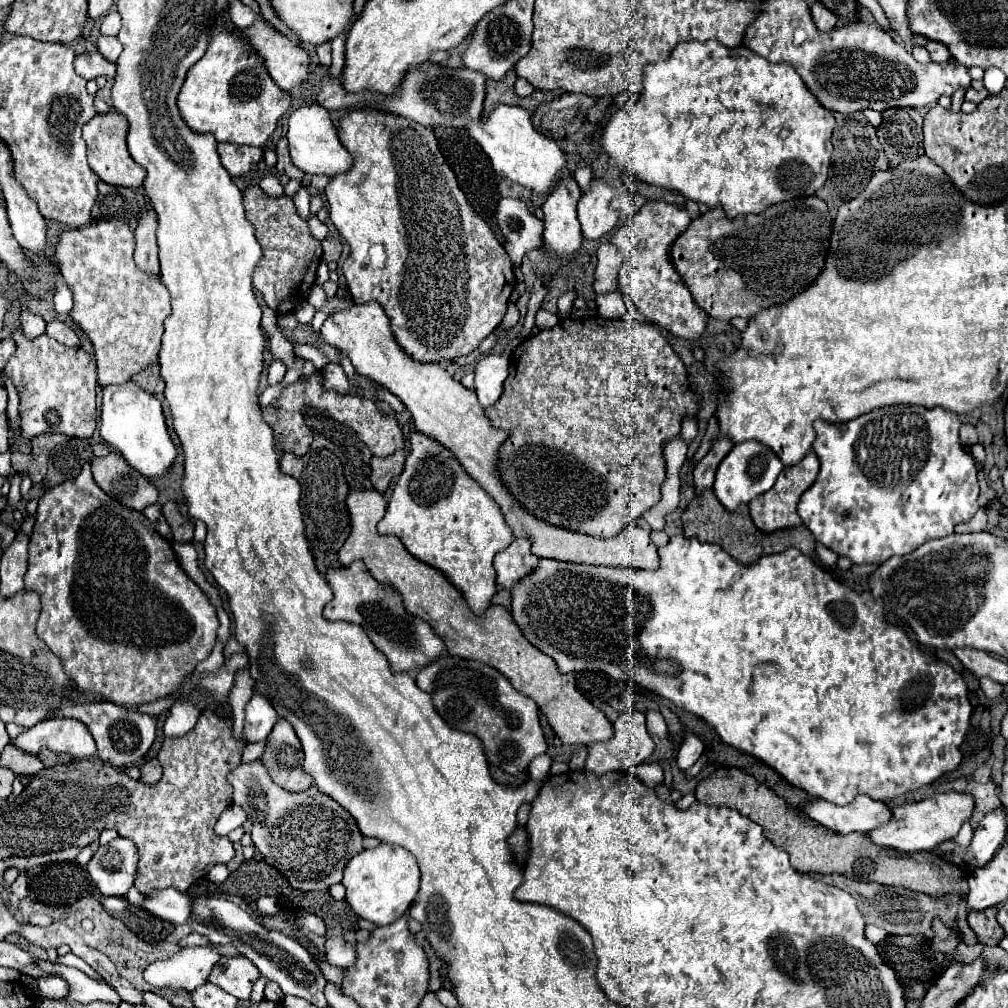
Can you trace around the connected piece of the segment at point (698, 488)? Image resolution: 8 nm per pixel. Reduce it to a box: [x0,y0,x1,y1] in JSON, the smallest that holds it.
[694,439,734,495]

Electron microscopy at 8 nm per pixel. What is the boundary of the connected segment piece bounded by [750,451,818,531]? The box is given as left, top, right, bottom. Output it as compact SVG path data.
M810 451L794 467L784 467L784 473L780 473L780 477L776 479L776 485L772 489L768 489L768 493L762 493L760 497L756 497L756 501L750 503L750 515L752 515L752 521L756 523L756 527L762 531L776 531L776 529L784 529L784 527L802 525L800 515L796 513L796 505L798 505L800 495L814 483L816 475L818 475L818 457L814 451Z

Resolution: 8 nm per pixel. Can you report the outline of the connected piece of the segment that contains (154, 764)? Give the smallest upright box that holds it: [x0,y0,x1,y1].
[140,759,162,785]

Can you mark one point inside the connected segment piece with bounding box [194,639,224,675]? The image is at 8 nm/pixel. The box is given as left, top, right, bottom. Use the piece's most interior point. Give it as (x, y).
(215, 660)

